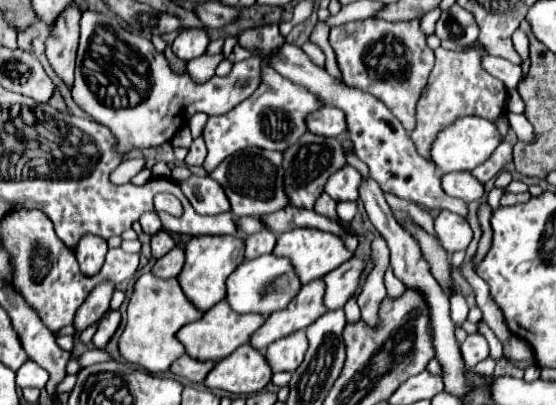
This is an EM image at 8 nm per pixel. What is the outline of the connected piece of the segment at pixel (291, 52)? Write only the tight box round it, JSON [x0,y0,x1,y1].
[266,43,468,217]

